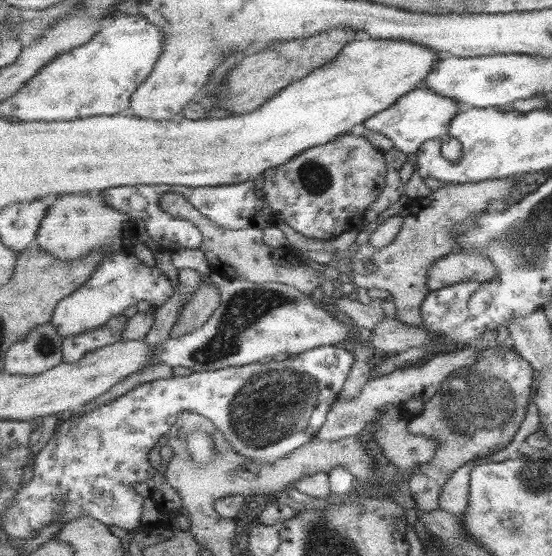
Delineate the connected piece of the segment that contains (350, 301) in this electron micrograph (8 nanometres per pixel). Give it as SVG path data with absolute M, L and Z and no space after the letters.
M344 296L335 301L336 309L350 317L365 332L372 331L380 321L383 321L385 313L381 302L382 300L375 299L370 304L364 305L353 296Z

